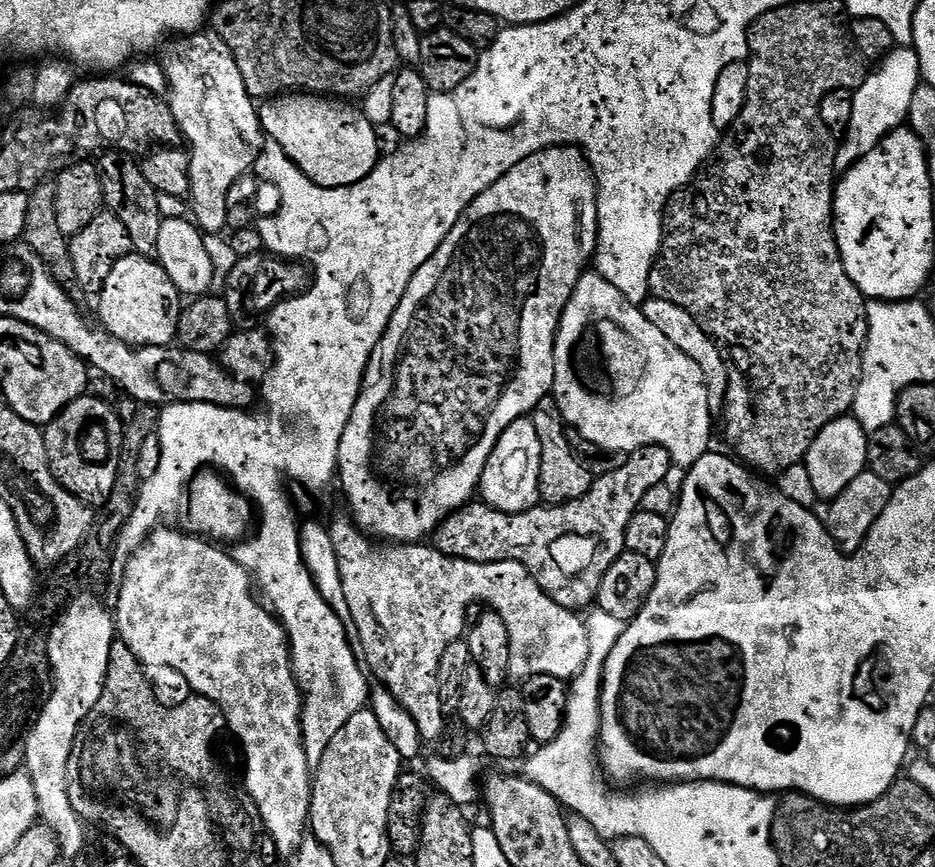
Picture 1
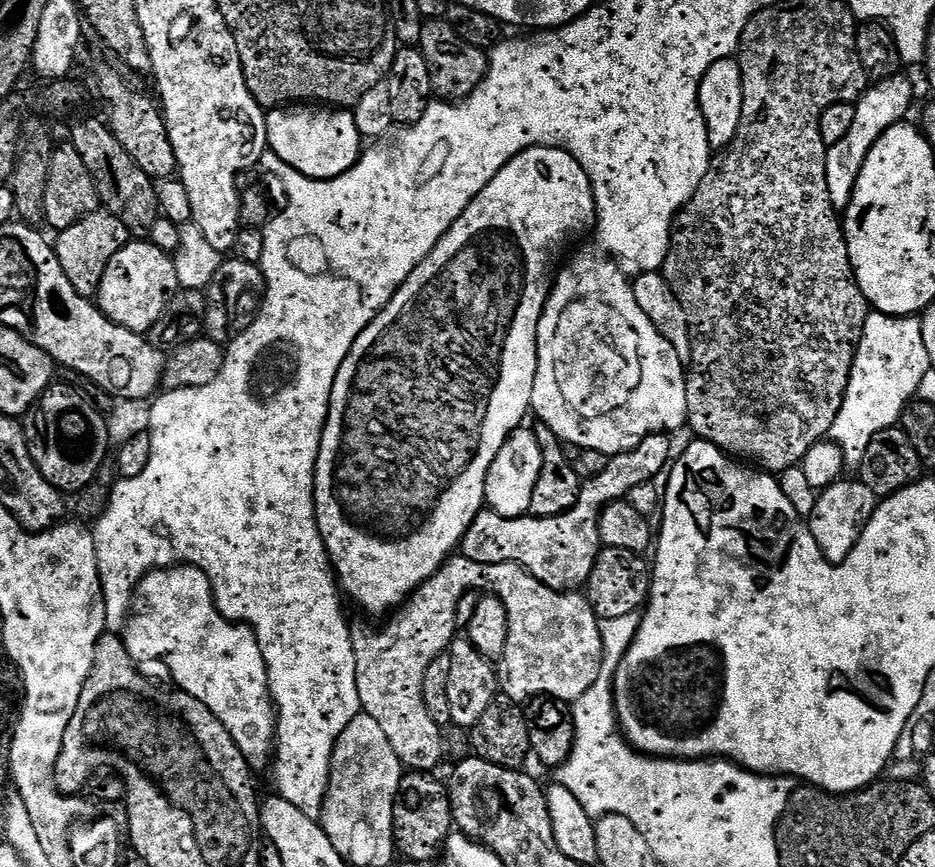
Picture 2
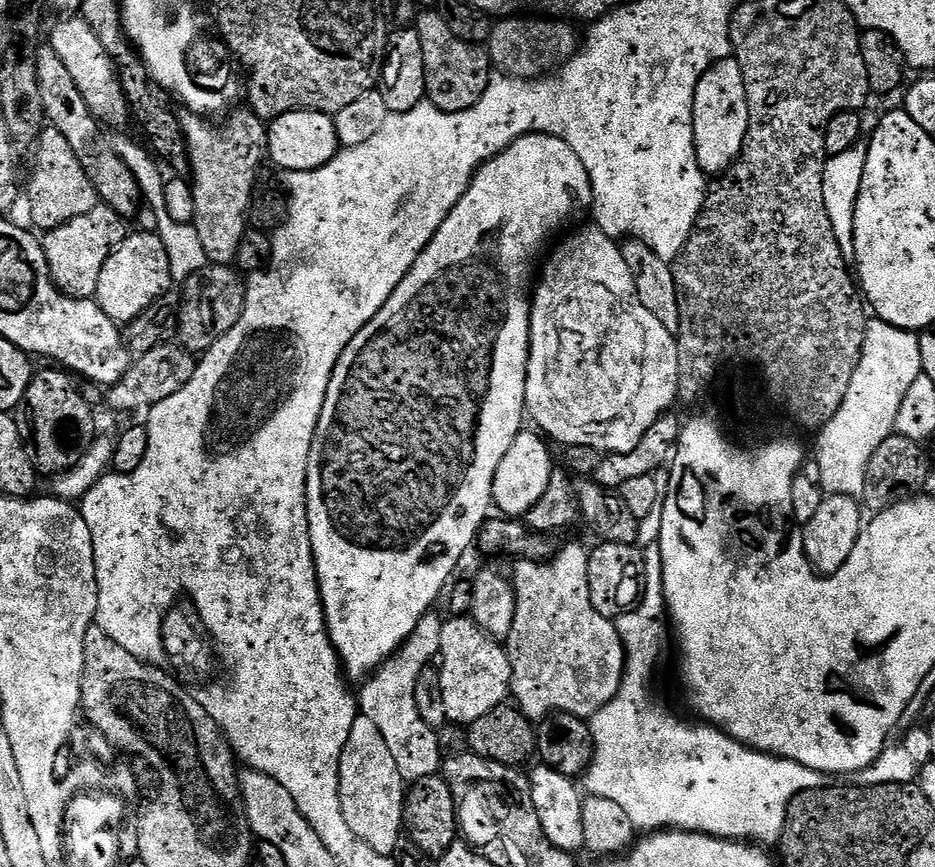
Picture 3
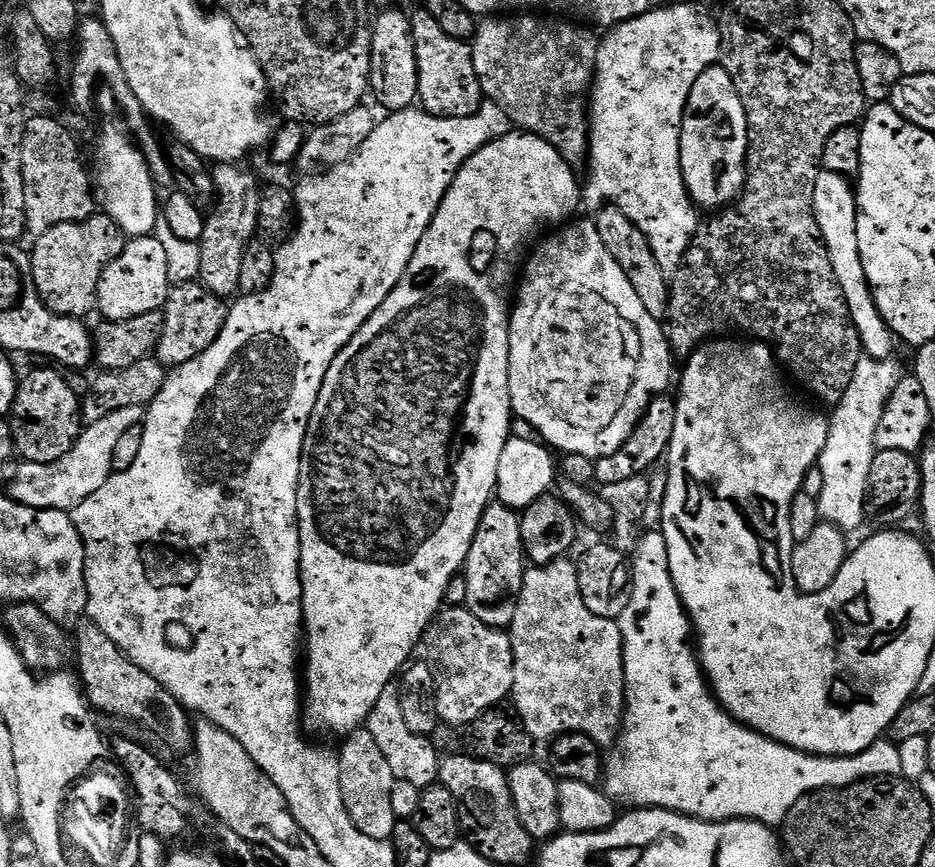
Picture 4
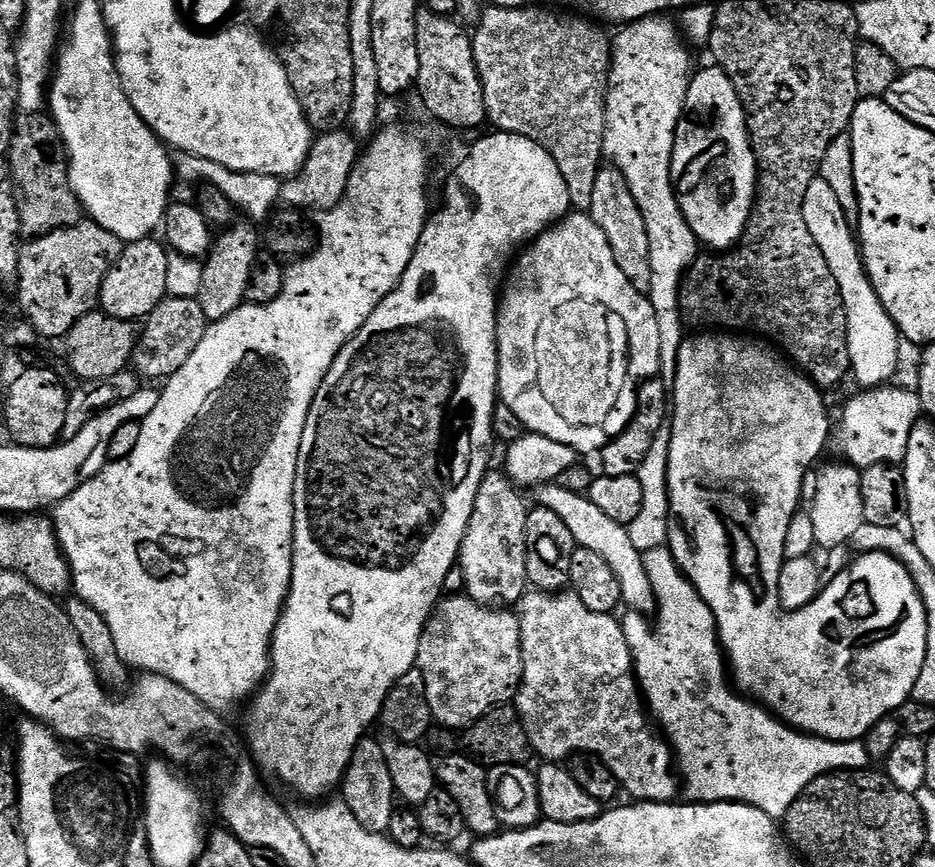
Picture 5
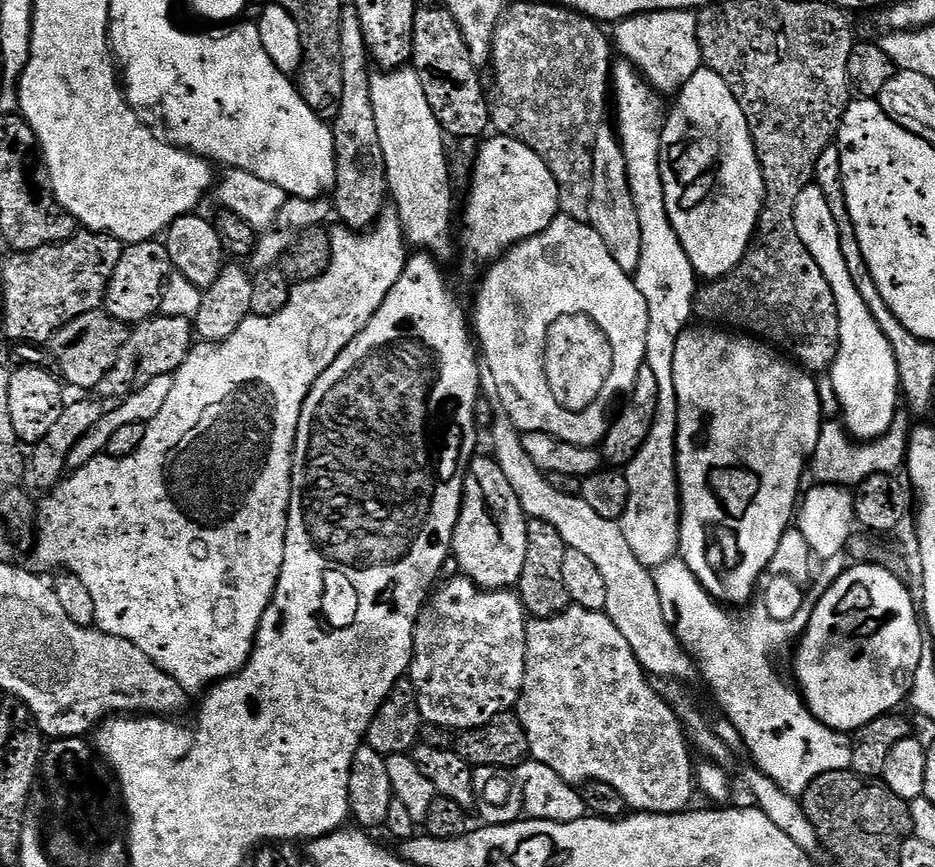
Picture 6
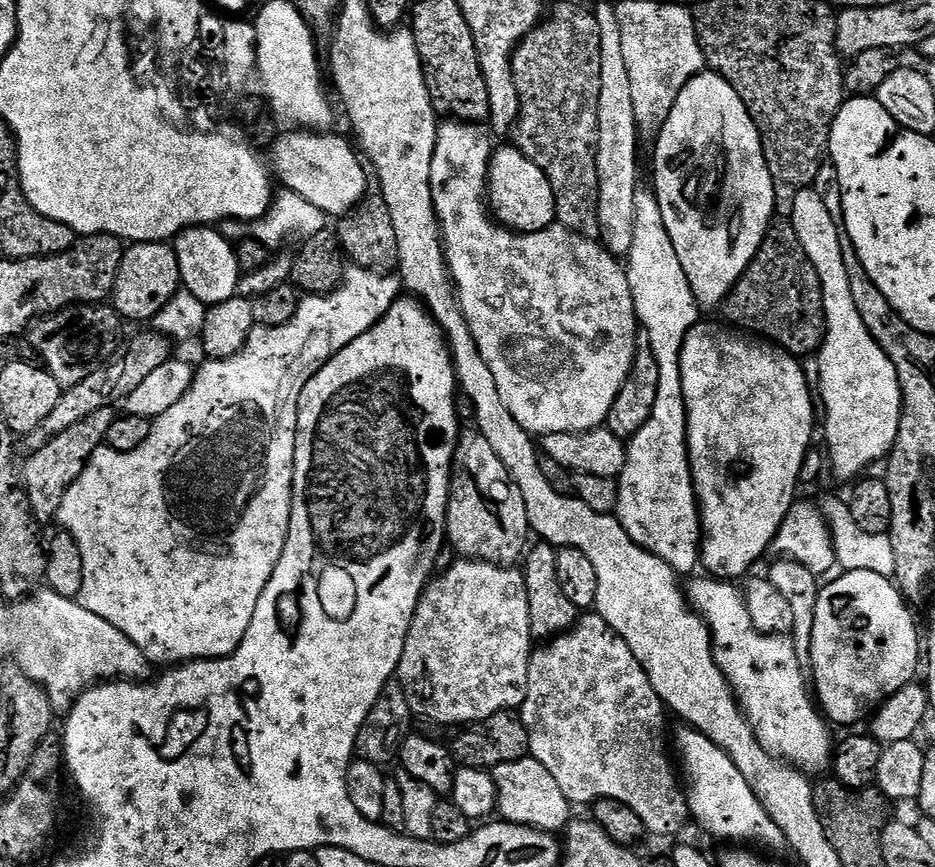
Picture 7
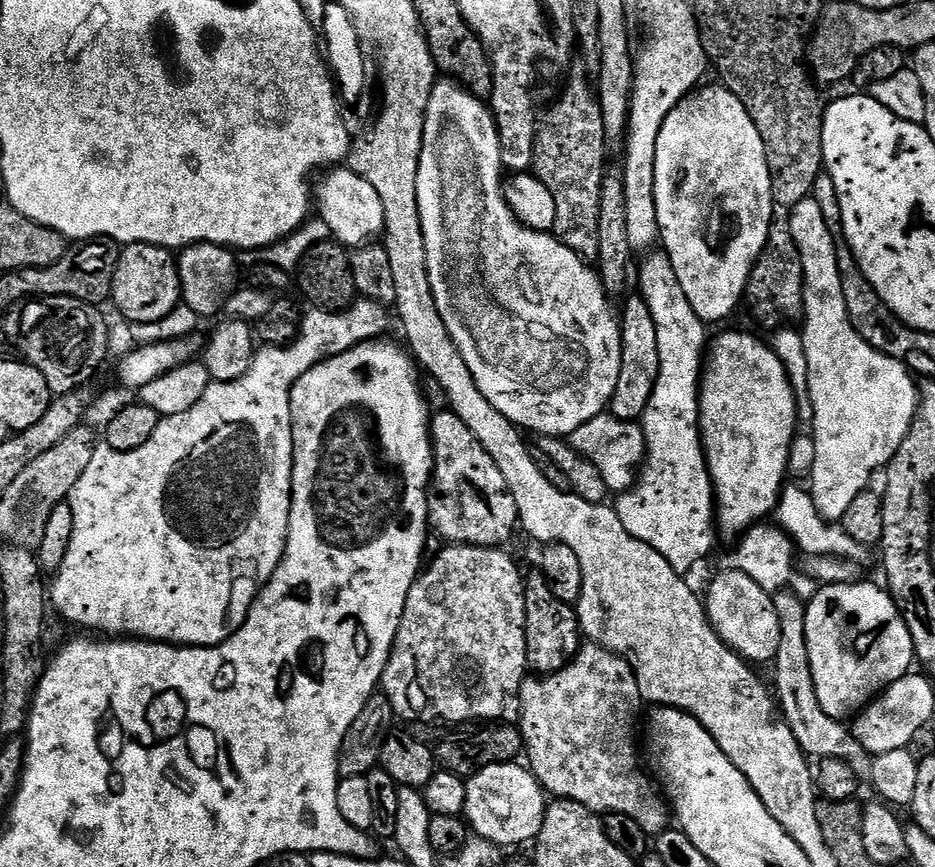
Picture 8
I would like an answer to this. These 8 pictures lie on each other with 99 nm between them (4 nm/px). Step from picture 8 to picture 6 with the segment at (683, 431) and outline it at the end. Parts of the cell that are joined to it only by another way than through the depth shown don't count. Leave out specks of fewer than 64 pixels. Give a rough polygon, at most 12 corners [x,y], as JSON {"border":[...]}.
{"border":[[613,67],[615,127],[638,222],[654,426],[618,523],[649,570],[680,551],[674,346],[698,277],[666,210],[666,108]]}

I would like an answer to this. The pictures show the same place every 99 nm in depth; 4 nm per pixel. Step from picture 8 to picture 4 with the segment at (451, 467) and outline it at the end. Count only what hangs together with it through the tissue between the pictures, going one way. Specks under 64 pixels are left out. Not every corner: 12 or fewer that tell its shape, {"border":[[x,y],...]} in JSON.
{"border":[[517,509],[482,514],[462,569],[463,603],[511,629],[526,578]]}

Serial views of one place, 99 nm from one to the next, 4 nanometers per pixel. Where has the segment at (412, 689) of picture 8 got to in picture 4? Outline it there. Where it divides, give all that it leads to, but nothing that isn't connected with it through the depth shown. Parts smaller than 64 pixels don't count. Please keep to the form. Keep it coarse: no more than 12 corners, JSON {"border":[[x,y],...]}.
{"border":[[445,607],[422,641],[441,721],[511,697],[507,631]]}

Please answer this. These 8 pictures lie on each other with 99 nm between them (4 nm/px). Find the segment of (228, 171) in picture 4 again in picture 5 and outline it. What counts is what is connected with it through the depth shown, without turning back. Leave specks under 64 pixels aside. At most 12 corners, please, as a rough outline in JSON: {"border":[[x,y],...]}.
{"border":[[251,223],[215,237],[198,299],[210,322],[245,303],[262,251]]}

